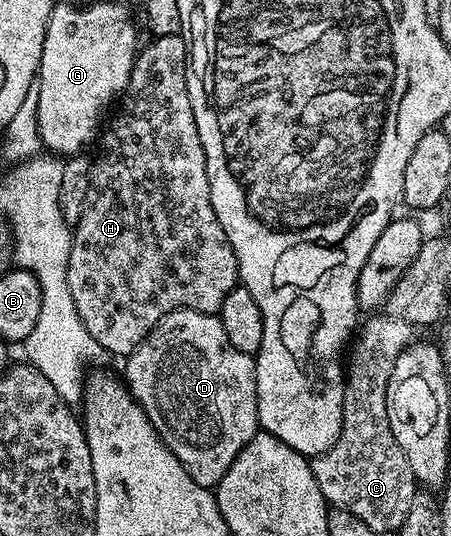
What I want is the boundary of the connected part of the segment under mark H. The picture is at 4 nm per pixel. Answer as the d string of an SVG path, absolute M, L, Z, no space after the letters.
M180 33L153 36L149 45L139 50L128 86L119 98L120 110L112 122L107 122L102 136L99 138L100 154L92 161L90 175L90 191L86 191L86 207L82 211L82 219L72 229L72 246L70 247L70 263L66 271L66 279L70 283L70 295L74 295L74 307L78 307L78 315L82 315L82 323L86 323L86 331L105 351L112 349L121 355L127 355L137 349L150 335L150 331L170 311L193 309L199 313L219 314L226 295L237 288L240 280L238 259L234 255L234 247L230 247L230 239L226 239L226 231L222 231L222 223L218 223L218 215L214 215L214 203L210 203L210 179L206 171L206 155L202 151L202 139L198 139L198 123L194 123L194 111L190 107L188 94L188 62L190 45L183 41Z

